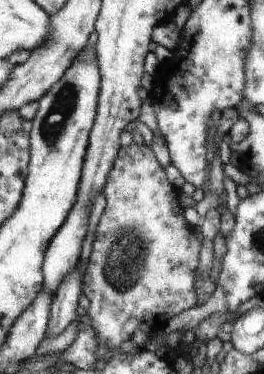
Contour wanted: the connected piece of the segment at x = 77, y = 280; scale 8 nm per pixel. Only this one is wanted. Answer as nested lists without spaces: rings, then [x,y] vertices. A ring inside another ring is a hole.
[[[74,270],[64,282],[60,289],[53,294],[51,304],[51,315],[46,336],[61,335],[68,325],[78,319],[77,309],[83,277],[78,270]]]

